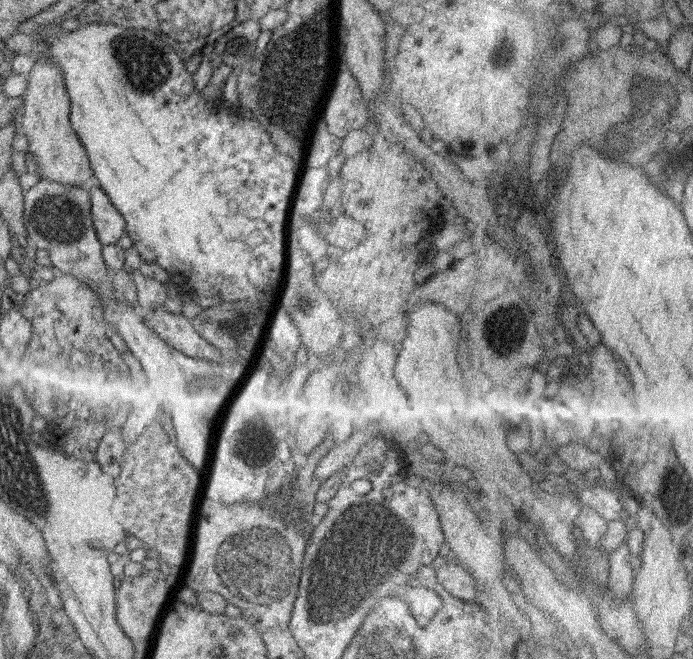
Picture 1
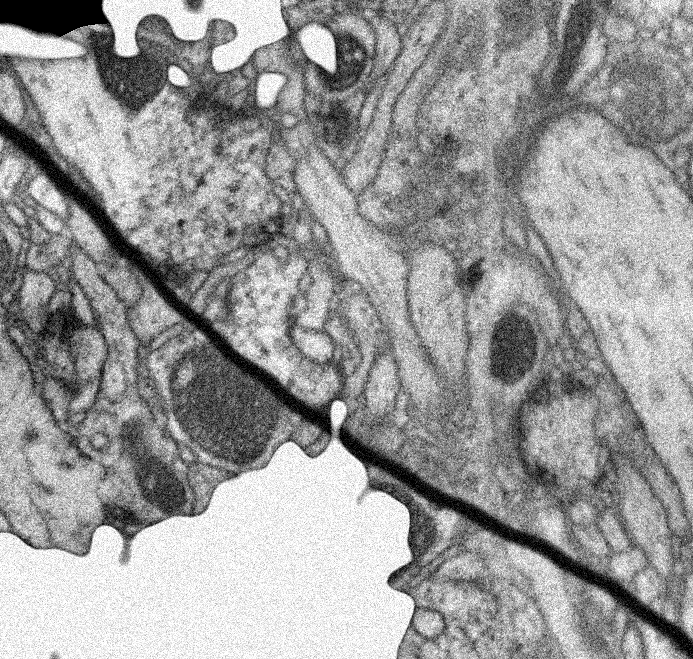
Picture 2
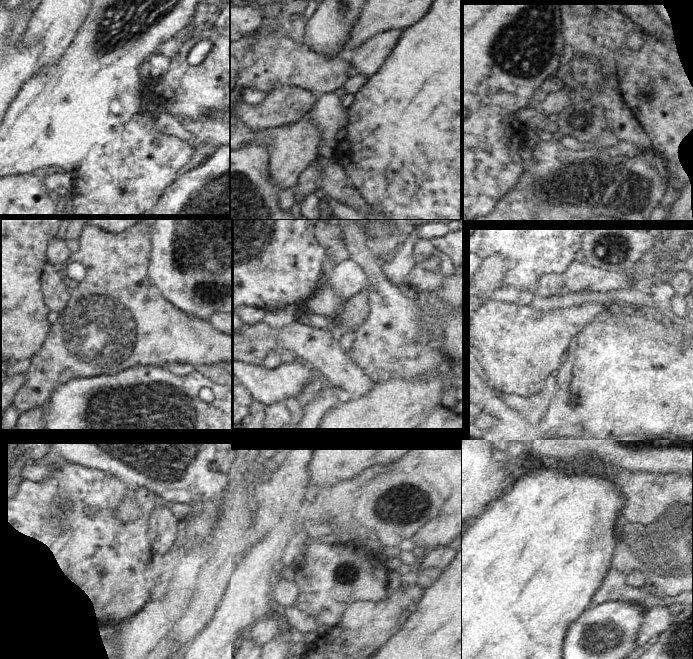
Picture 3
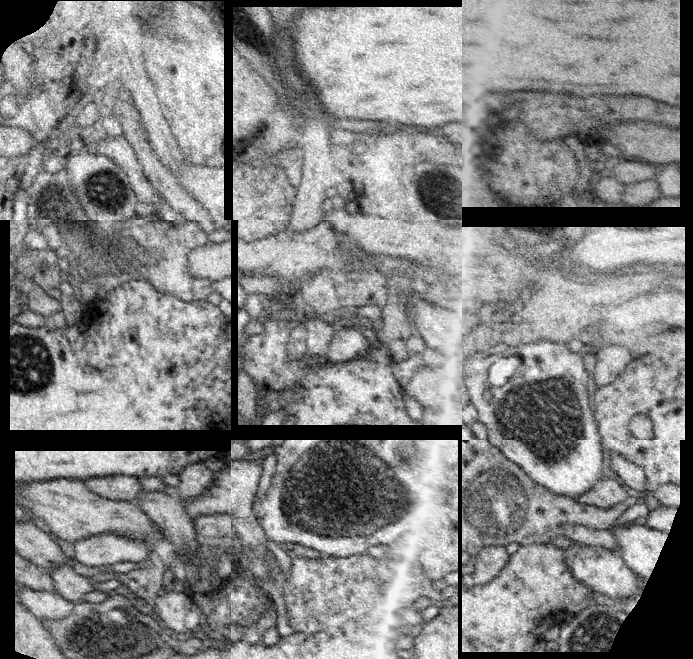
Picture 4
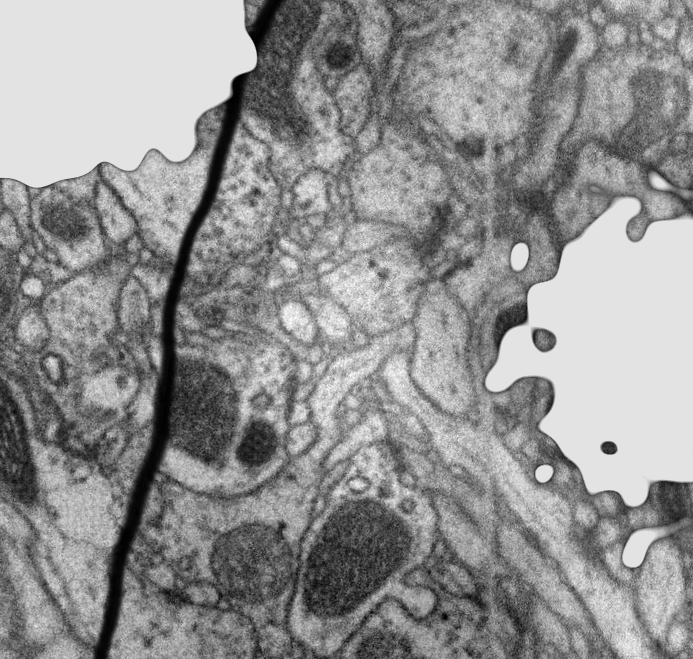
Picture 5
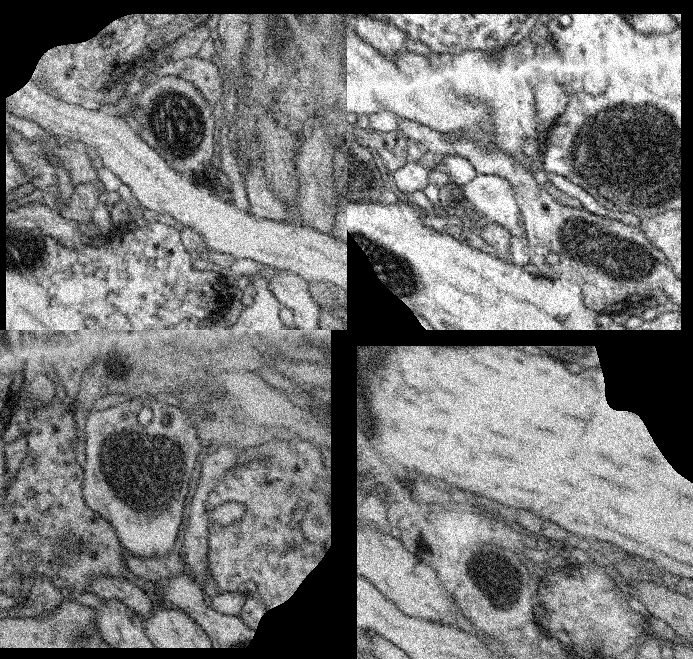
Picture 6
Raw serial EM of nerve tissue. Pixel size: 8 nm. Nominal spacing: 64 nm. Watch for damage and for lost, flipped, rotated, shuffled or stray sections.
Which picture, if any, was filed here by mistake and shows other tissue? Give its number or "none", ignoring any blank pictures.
none

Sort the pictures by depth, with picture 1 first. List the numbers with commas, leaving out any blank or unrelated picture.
1, 5, 3, 4, 2, 6

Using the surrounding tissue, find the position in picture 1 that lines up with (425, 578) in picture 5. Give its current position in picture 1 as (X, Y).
(431, 579)

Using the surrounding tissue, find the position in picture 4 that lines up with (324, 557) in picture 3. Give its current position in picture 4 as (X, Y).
(519, 193)

